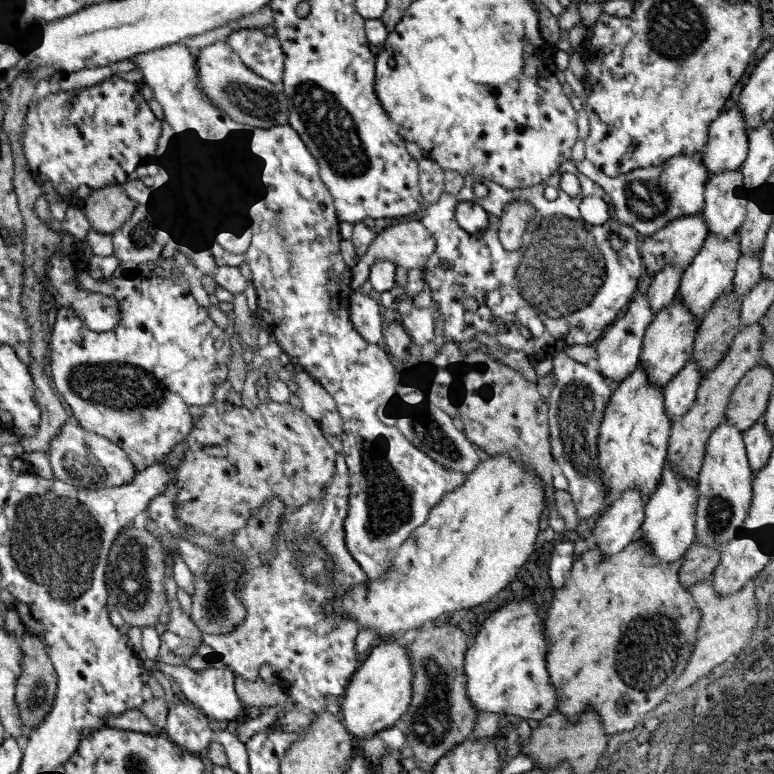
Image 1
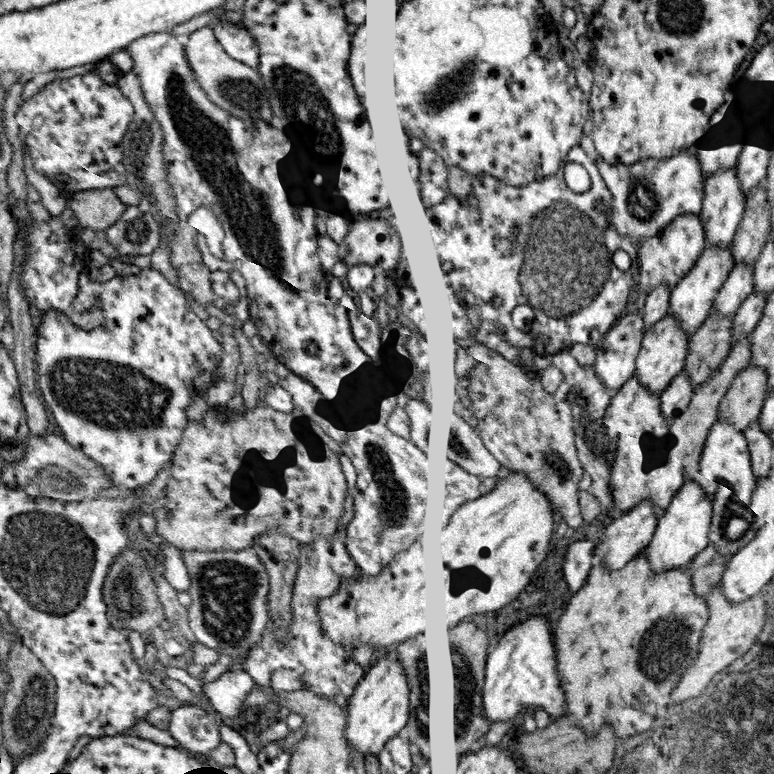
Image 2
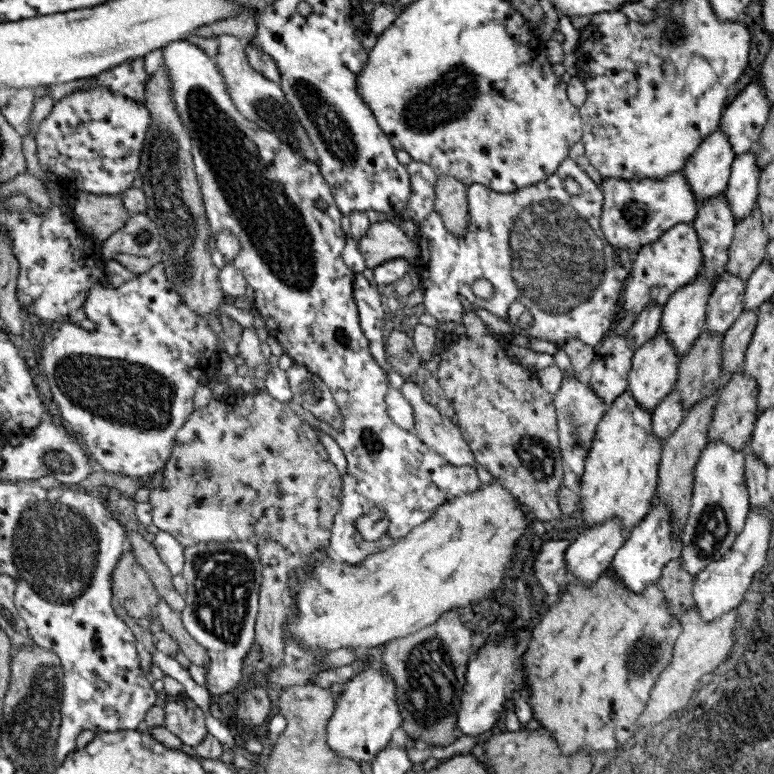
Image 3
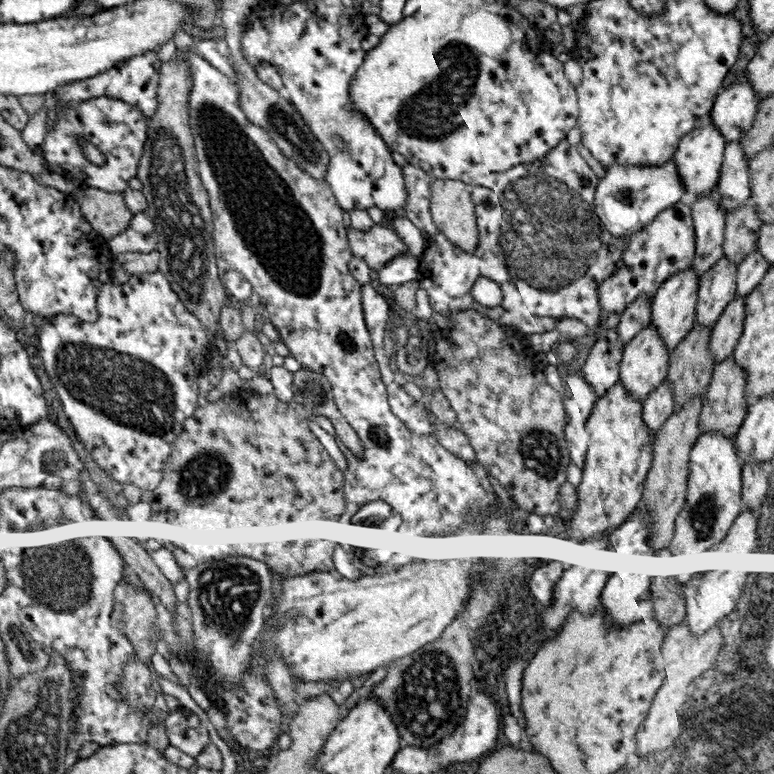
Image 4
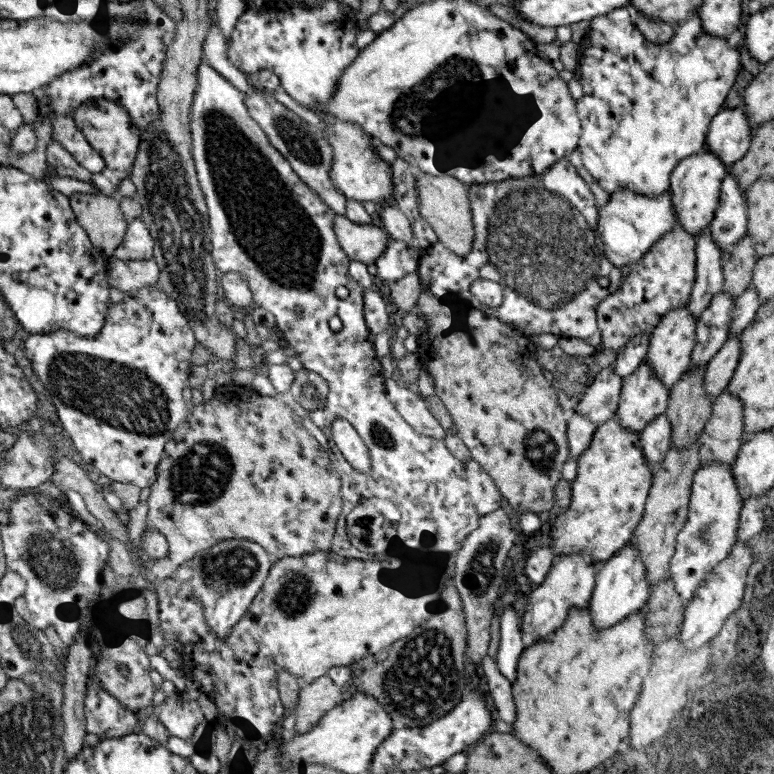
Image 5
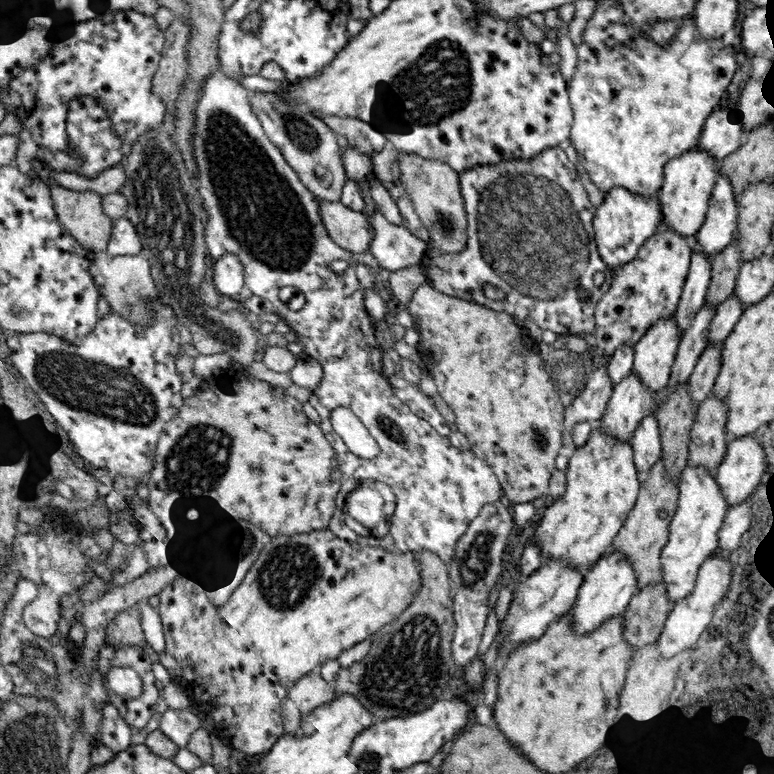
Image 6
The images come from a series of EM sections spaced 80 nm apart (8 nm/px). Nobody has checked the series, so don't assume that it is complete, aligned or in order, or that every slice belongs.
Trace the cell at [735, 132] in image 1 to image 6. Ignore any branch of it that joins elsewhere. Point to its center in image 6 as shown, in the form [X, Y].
[687, 183]

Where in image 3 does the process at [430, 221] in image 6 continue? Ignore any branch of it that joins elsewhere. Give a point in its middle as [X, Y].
[450, 201]

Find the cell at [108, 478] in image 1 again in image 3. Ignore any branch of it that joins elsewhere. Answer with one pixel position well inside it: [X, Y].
[47, 451]

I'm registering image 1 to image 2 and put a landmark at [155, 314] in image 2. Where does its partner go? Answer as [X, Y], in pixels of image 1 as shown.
[163, 314]

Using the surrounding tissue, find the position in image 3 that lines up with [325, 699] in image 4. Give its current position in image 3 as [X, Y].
[322, 682]

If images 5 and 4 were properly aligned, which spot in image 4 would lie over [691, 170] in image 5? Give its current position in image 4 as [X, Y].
[688, 150]

